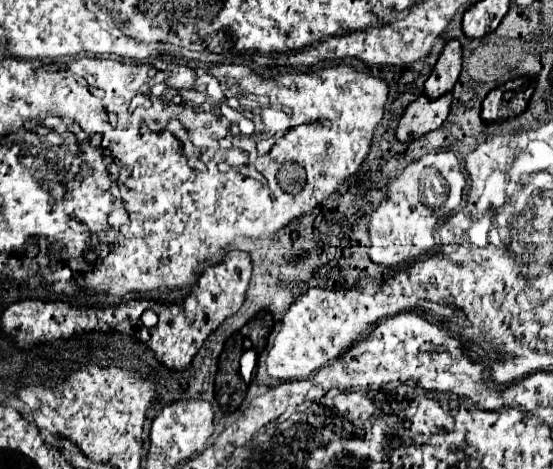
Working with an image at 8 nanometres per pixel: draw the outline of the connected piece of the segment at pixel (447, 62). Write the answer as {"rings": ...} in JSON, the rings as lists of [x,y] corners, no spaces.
{"rings":[[[448,40],[430,78],[424,84],[424,94],[432,100],[440,98],[442,94],[450,92],[460,76],[462,68],[462,46],[458,40]]]}

